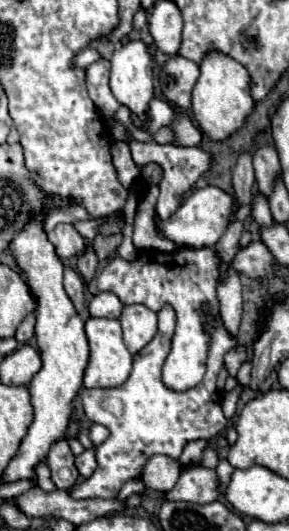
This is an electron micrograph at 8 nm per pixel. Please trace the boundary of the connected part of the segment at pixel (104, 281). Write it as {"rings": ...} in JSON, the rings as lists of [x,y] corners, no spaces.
{"rings":[[[213,247],[201,249],[179,249],[175,253],[161,251],[141,251],[135,261],[111,259],[109,265],[99,275],[97,287],[101,291],[115,293],[123,305],[141,303],[151,311],[159,311],[165,303],[171,303],[177,313],[177,329],[173,337],[171,351],[163,363],[163,383],[173,391],[187,391],[195,387],[205,375],[205,361],[209,351],[209,333],[205,331],[205,315],[201,311],[203,303],[213,305],[213,319],[219,313],[217,299],[217,255]]]}

